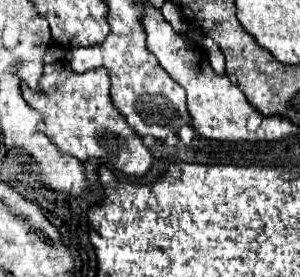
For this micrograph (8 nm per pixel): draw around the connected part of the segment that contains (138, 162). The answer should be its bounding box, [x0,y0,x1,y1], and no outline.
[21,61,153,177]

